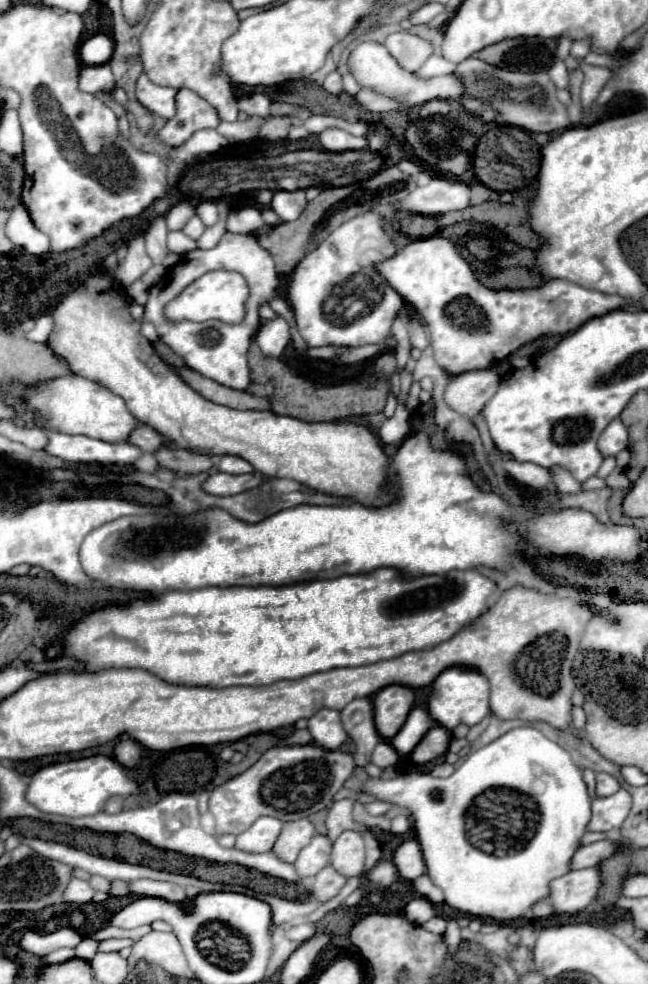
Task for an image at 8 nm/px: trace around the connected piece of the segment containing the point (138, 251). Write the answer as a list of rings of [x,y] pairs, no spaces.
[[[134,234],[128,242],[128,254],[124,262],[116,270],[116,280],[122,286],[130,286],[136,282],[148,268],[152,266],[150,256],[144,250],[144,234]]]

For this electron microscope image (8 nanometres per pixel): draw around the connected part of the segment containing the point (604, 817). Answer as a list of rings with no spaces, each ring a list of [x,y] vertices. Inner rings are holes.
[[[624,788],[608,798],[596,798],[592,802],[592,820],[588,824],[588,830],[606,832],[622,826],[630,808],[632,808],[632,798]]]

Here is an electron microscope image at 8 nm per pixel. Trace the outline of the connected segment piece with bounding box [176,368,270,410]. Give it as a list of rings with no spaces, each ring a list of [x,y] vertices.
[[[180,368],[176,370],[196,392],[200,392],[204,398],[222,404],[222,406],[230,406],[230,408],[238,408],[238,410],[268,410],[270,404],[264,398],[256,398],[248,392],[242,390],[234,390],[228,386],[222,386],[210,378],[204,378],[202,374],[190,370],[190,368]]]

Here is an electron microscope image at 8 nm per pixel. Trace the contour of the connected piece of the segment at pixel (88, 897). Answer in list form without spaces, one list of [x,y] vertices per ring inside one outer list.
[[[72,878],[72,882],[68,884],[68,888],[64,892],[64,900],[72,902],[72,904],[86,904],[86,902],[92,902],[94,894],[96,894],[96,890],[88,882]]]

